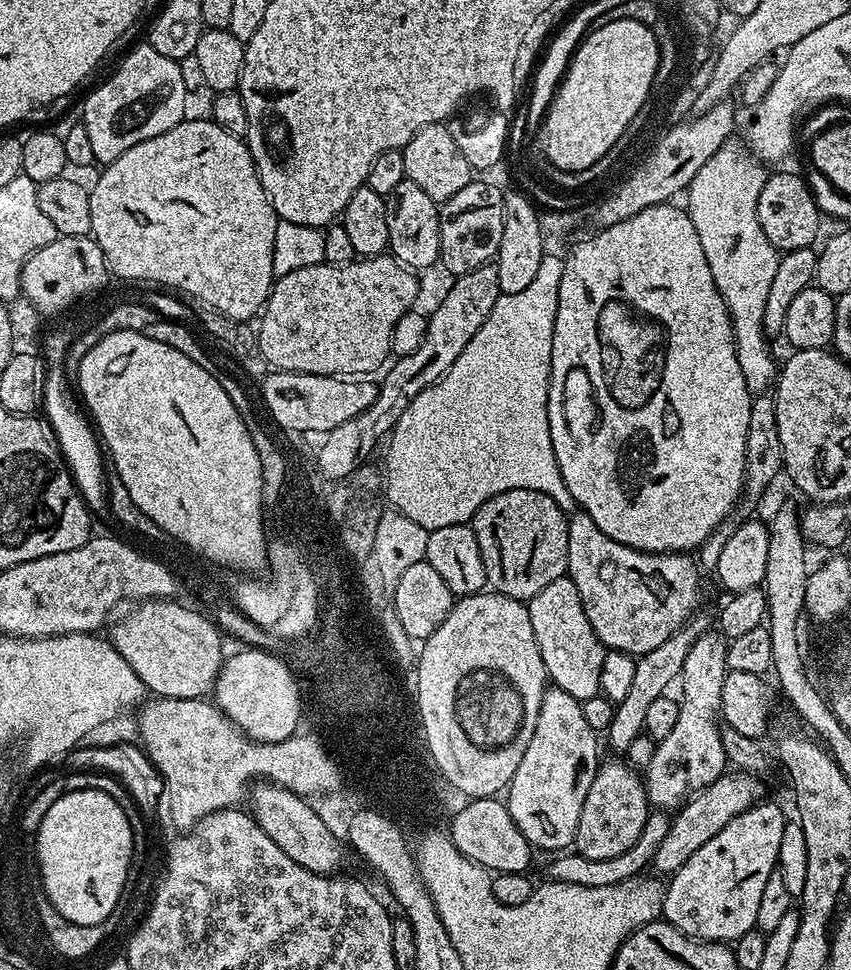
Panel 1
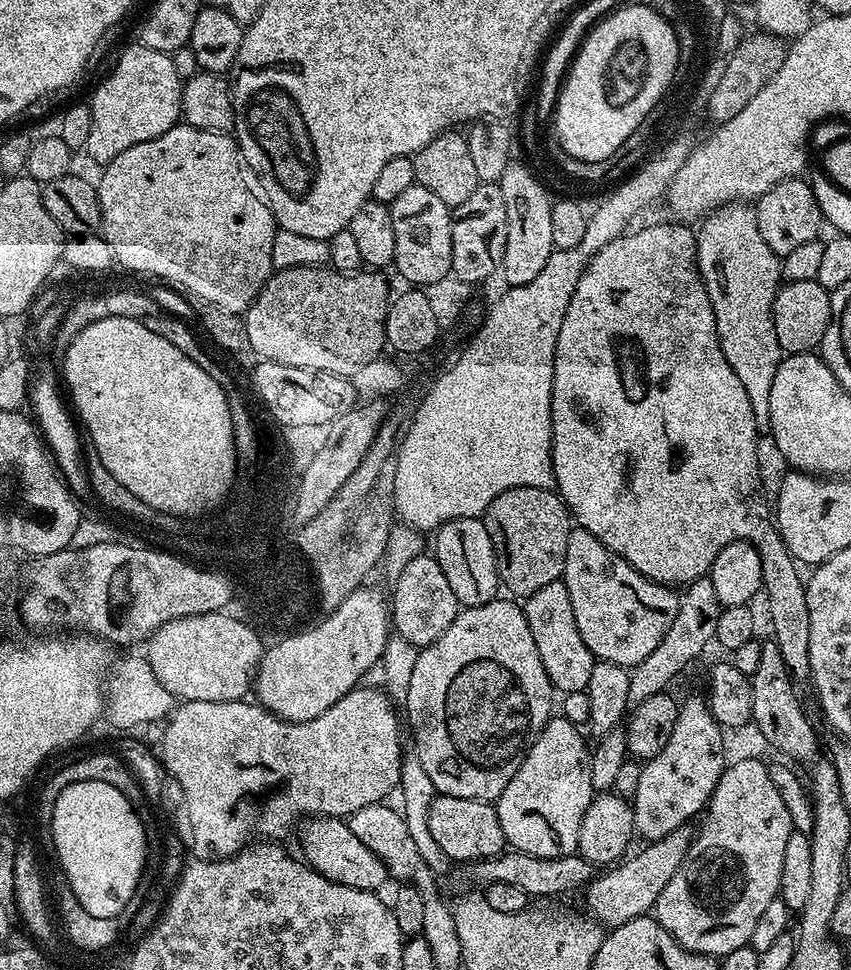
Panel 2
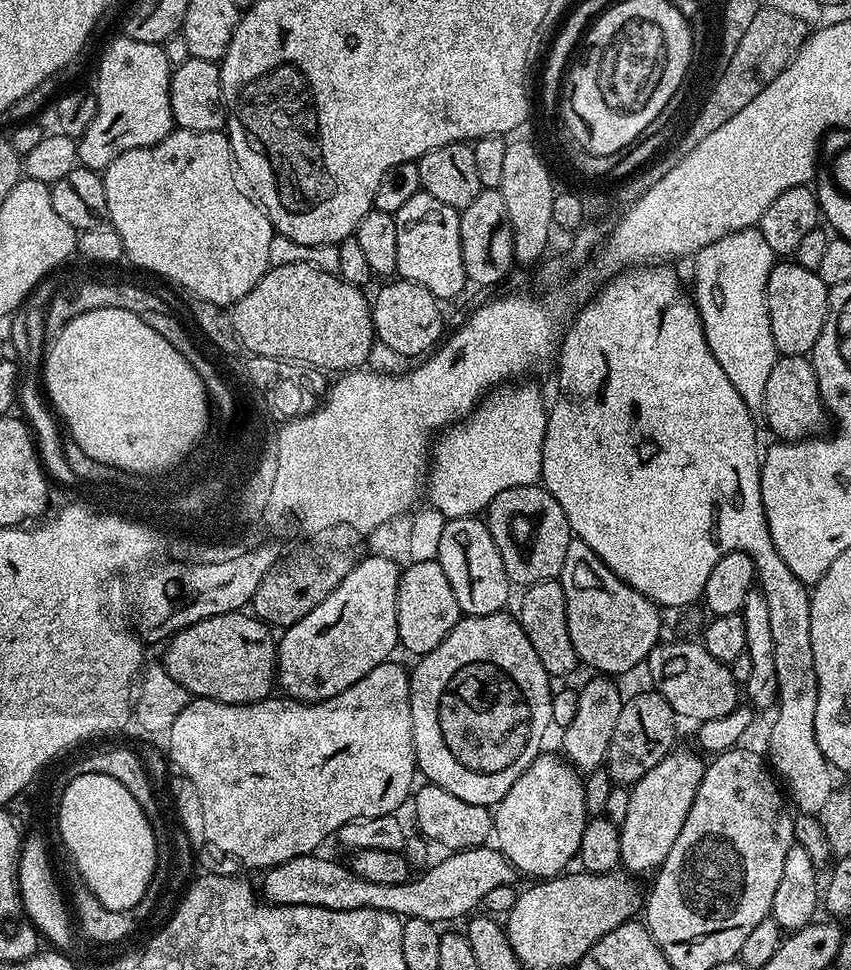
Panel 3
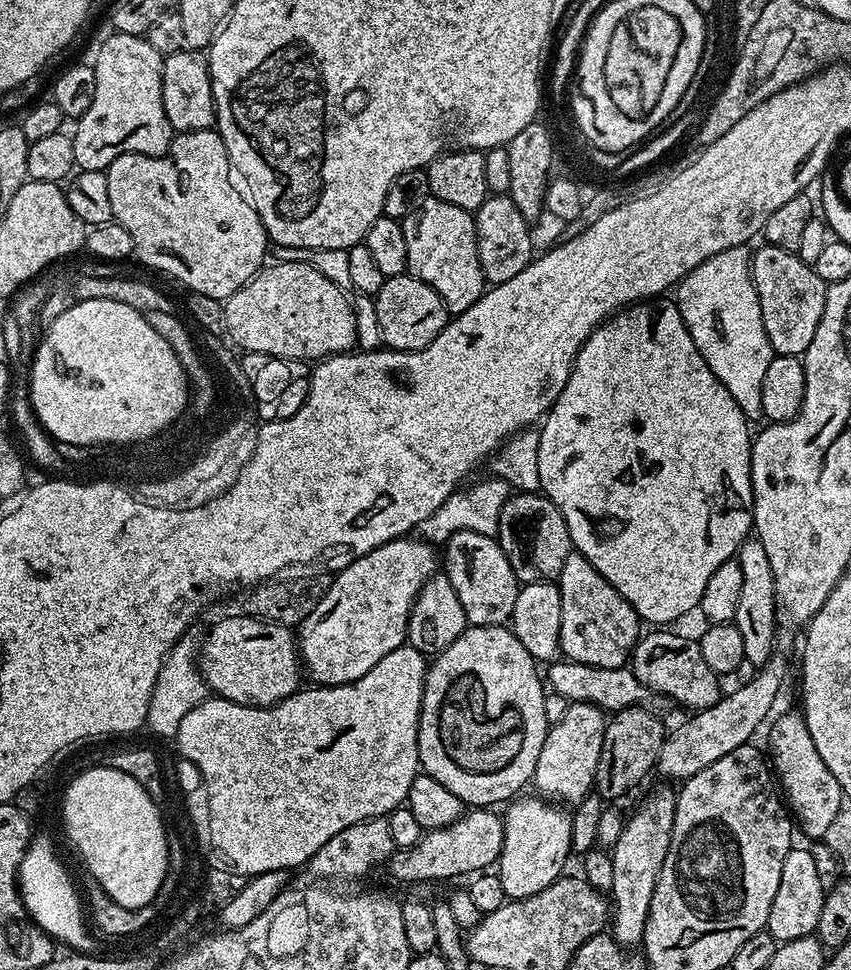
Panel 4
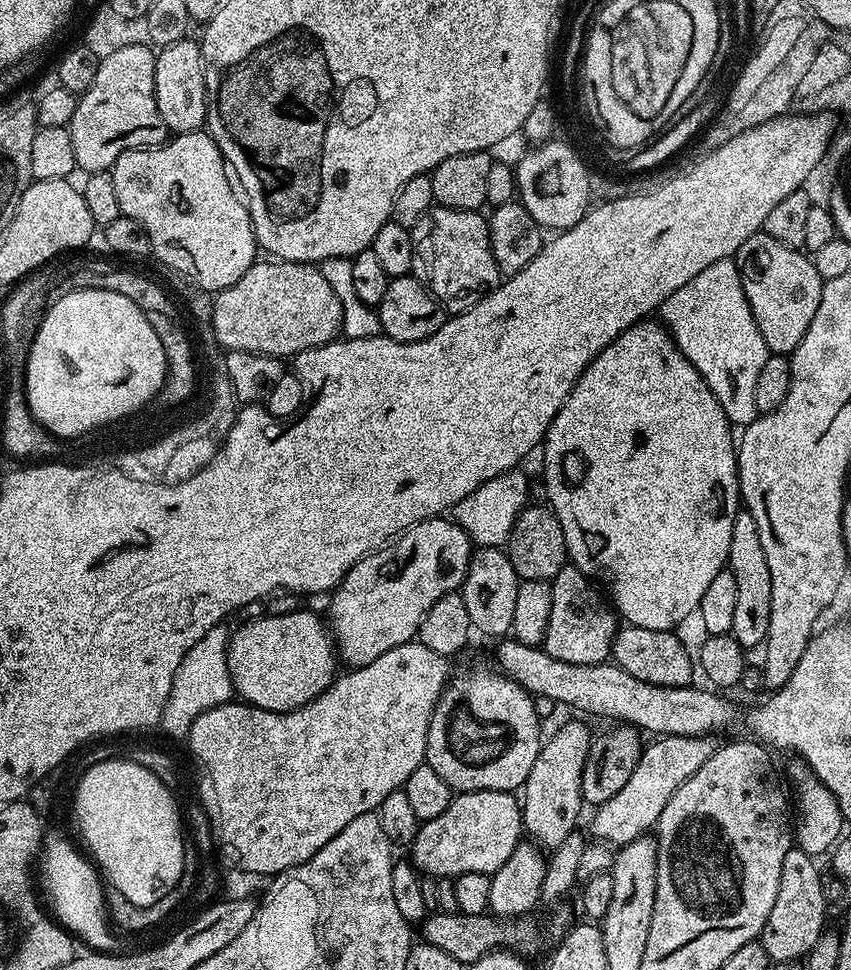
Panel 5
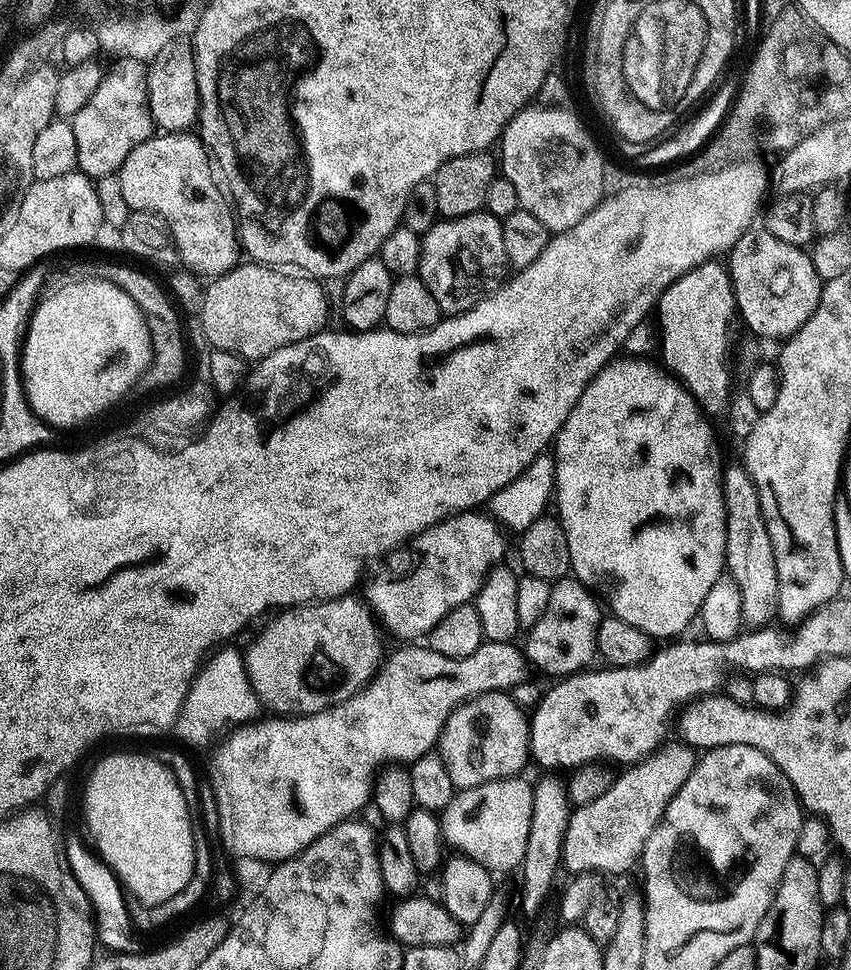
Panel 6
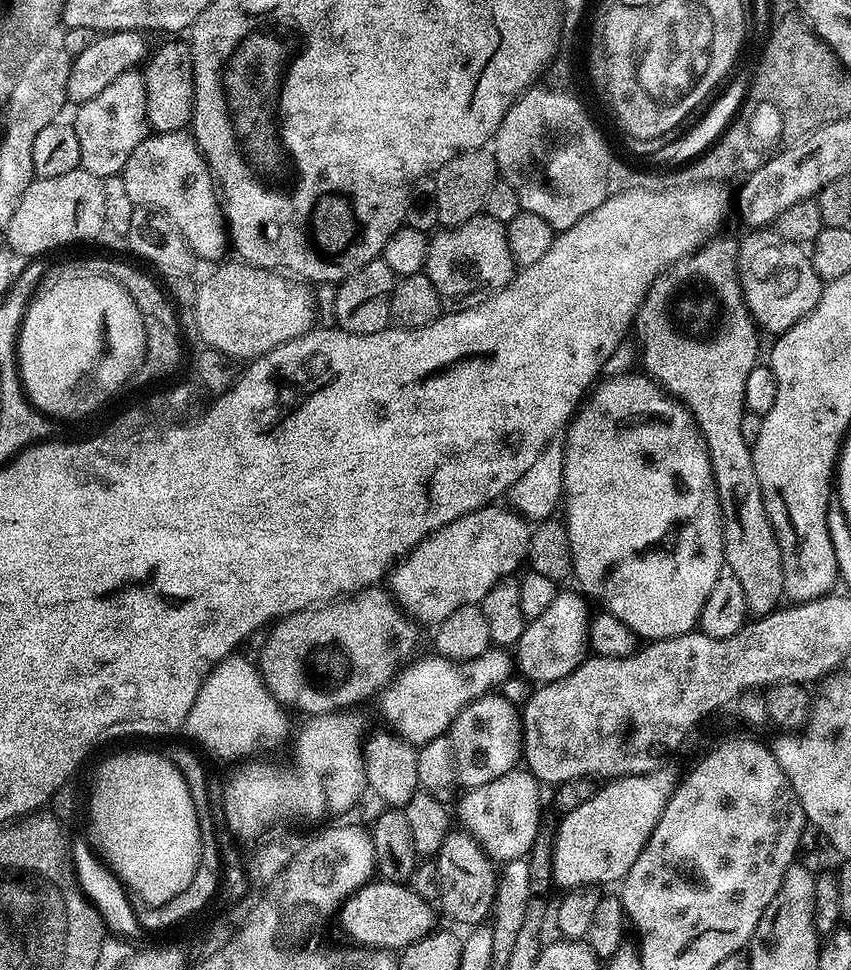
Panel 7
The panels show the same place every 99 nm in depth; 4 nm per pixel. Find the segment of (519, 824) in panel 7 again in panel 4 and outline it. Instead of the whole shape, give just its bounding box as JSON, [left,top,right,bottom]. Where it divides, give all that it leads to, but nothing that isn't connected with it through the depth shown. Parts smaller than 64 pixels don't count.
[390,807,504,884]

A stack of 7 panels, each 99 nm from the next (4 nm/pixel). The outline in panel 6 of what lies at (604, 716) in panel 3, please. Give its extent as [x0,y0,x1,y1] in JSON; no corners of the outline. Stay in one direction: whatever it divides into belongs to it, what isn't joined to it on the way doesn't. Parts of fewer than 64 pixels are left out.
[520,777,572,915]

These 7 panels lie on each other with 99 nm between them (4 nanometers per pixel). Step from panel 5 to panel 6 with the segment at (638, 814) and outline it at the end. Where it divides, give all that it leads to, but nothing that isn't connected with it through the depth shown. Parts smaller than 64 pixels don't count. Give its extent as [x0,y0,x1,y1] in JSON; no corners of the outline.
[563,742,698,874]

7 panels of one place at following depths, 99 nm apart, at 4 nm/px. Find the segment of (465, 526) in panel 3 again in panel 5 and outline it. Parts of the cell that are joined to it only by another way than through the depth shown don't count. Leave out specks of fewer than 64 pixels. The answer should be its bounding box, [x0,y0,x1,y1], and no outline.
[462,547,520,638]

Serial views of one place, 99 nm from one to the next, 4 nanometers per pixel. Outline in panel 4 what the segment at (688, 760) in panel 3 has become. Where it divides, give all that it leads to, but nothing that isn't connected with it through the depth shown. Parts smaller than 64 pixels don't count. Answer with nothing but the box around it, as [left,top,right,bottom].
[610,789,676,946]

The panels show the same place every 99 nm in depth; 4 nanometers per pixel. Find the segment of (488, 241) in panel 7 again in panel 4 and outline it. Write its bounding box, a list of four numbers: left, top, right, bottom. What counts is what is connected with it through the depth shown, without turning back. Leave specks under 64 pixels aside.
[402,194,486,313]

